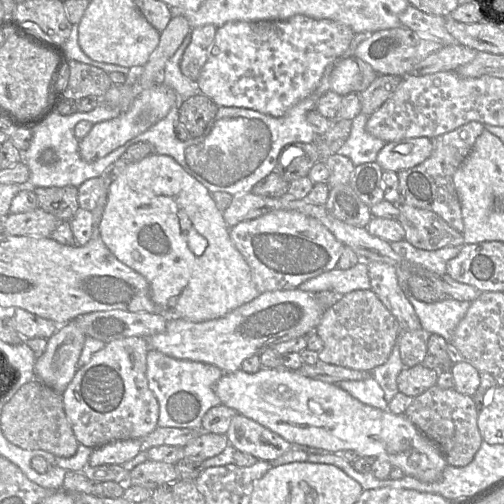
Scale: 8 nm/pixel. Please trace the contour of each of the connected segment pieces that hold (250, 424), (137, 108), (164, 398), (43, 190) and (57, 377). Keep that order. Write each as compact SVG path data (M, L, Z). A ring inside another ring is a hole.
M239 413L232 418L226 436L236 450L249 453L258 460L273 461L292 448L292 444L278 434Z
M164 84L142 90L130 108L118 117L93 124L90 132L79 141L79 153L83 160L91 162L105 157L118 147L162 120L175 107L177 96Z
M150 349L147 354L146 375L149 388L153 391L159 403L158 426L201 430L201 423L204 415L212 407L221 404L221 401L215 392L215 386L223 374L223 370L215 365L204 362L176 359L155 349Z
M75 186L36 187L34 193L39 208L60 220L70 221L78 211L78 189Z
M74 321L61 325L48 338L44 354L36 360L35 378L62 394L78 369L85 338Z

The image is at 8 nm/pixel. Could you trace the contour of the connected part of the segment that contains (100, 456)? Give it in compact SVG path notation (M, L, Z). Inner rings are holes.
M140 439L109 442L92 450L88 465L123 464L134 458L143 448L143 441Z

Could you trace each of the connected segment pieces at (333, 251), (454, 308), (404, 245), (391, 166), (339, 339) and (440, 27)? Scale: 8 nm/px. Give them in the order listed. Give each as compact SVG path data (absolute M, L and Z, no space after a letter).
M277 210L238 223L229 229L234 246L247 261L254 282L260 292L289 290L337 267L344 244L321 222L297 211Z
M410 292L408 300L415 309L423 331L427 335L440 335L448 345L452 345L454 331L464 318L471 302L445 297L440 301L427 303L416 299L411 294Z
M408 241L390 242L391 248L410 264L423 266L438 275L446 274L447 263L456 257L463 246L446 246L437 250L426 251L414 247Z
M428 137L405 138L386 143L375 162L383 171L399 172L422 163L432 151L433 142Z
M371 289L351 291L339 296L338 300L325 310L315 329L315 333L323 341L323 349L318 352L319 361L355 370L372 371L388 360L401 331L397 319Z
M409 5L400 14L400 22L423 39L439 43L441 46L455 45L458 41L447 31L444 16L427 14Z

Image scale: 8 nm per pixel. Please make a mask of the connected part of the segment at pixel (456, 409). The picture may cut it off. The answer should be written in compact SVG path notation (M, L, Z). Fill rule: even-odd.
M434 385L413 398L412 404L404 415L423 435L441 449L447 466L463 467L468 465L483 441L477 424L479 409L473 397L461 394L454 388L444 389Z

